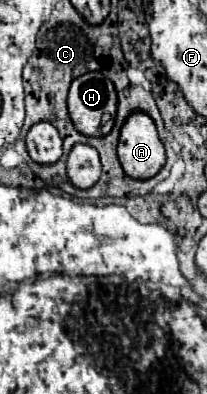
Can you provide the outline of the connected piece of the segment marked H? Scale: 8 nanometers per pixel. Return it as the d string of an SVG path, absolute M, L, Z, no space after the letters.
M98 71L76 77L68 93L68 111L74 127L90 137L108 135L116 117L116 91Z

